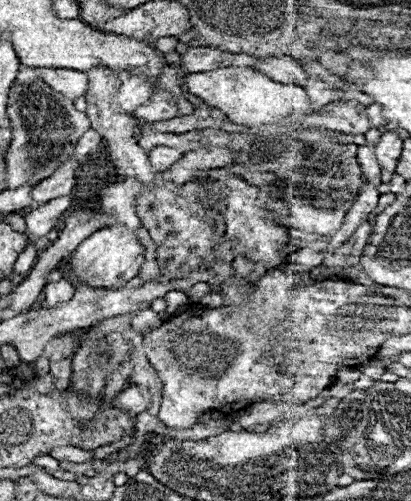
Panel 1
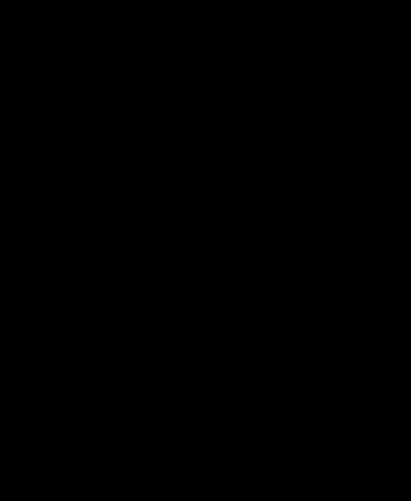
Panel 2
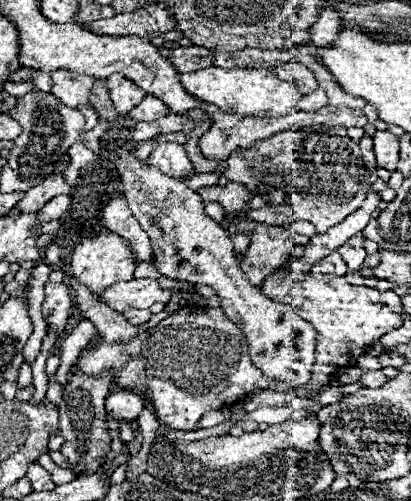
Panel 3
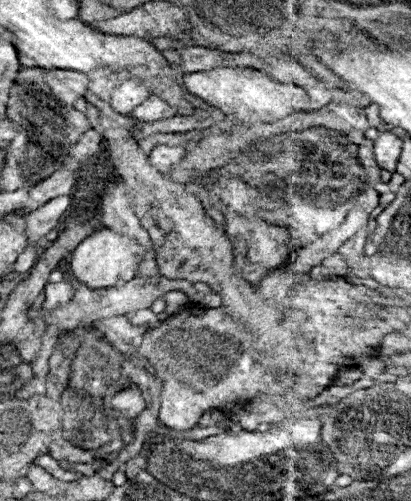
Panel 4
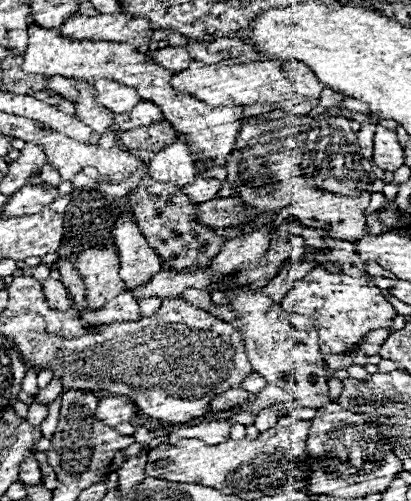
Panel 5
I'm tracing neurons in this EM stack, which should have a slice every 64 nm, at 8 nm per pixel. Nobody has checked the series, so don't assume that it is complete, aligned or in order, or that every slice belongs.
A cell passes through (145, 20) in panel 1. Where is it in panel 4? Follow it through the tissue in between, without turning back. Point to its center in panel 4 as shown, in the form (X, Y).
(154, 19)

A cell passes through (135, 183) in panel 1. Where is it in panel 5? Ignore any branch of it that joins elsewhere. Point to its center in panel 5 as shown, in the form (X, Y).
(138, 261)

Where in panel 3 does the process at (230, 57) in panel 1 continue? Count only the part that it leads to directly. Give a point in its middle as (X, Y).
(187, 59)

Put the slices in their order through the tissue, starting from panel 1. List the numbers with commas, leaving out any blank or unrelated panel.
1, 4, 3, 5

